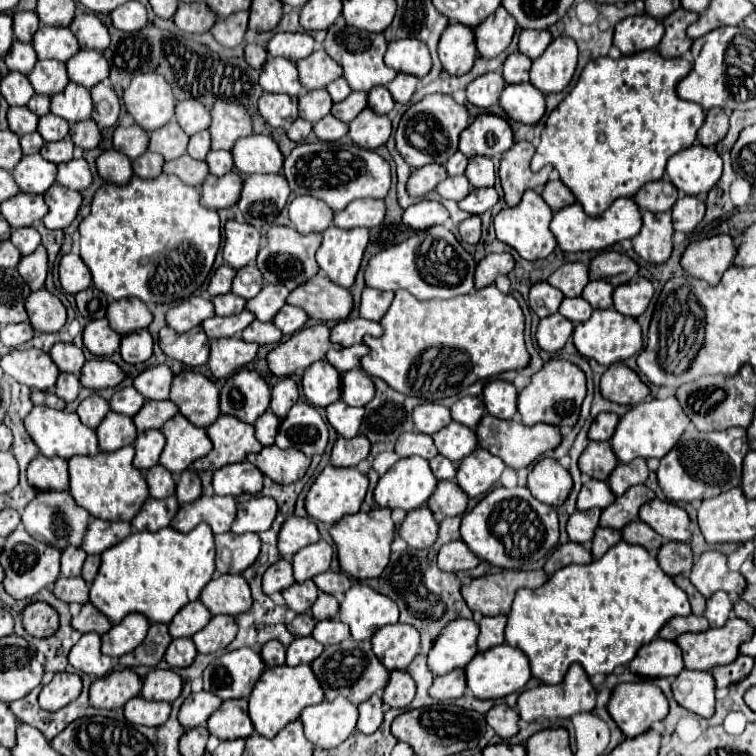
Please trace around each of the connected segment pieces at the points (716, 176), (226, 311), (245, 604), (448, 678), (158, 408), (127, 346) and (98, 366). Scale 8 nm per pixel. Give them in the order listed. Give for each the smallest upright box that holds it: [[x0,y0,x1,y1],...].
[[666,144,722,194],[212,292,246,316],[200,574,252,616],[430,668,466,700],[132,400,178,432],[120,330,152,364],[80,358,126,390]]

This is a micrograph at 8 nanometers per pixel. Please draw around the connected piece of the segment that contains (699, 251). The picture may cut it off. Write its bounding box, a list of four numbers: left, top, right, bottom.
[684,234,736,286]

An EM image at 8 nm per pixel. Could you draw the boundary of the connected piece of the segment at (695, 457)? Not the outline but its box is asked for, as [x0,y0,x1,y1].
[658,424,748,502]

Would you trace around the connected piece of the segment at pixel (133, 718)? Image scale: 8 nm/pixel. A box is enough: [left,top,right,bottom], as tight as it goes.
[124,696,170,728]

